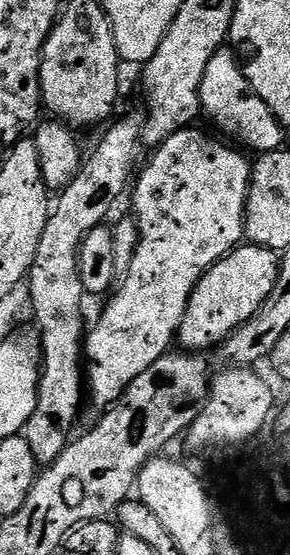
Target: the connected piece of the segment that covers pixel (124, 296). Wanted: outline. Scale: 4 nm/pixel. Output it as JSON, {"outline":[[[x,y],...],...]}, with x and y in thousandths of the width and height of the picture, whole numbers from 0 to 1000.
{"outline":[[[672,232],[614,234],[555,261],[531,265],[524,277],[534,279],[510,288],[497,306],[490,301],[476,308],[462,323],[448,357],[466,369],[459,391],[479,405],[472,454],[459,461],[459,476],[445,476],[445,490],[421,495],[407,510],[410,524],[403,515],[379,532],[383,546],[359,555],[328,589],[317,595],[310,589],[293,602],[293,703],[310,730],[317,724],[328,732],[369,735],[407,724],[431,699],[445,699],[445,692],[459,692],[459,685],[486,677],[500,663],[541,656],[555,640],[593,629],[645,542],[686,510],[686,499],[703,486],[717,486],[738,472],[793,458],[841,434],[838,391],[852,373],[869,294],[859,285],[852,292],[855,279],[834,268],[807,261],[779,263]]]}

